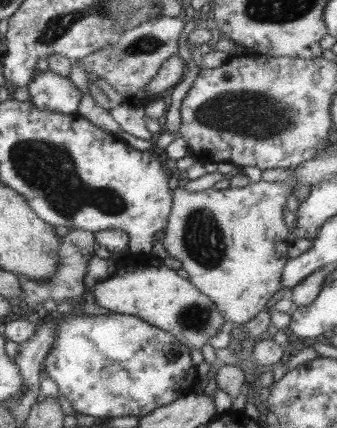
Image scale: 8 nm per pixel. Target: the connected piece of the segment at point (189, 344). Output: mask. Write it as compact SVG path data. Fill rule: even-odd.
M150 253L124 254L116 260L116 271L93 287L93 297L113 313L140 317L143 321L170 333L189 350L201 350L221 331L226 319L216 303L196 289L187 279L166 267Z

